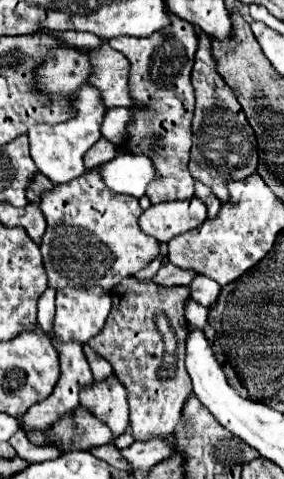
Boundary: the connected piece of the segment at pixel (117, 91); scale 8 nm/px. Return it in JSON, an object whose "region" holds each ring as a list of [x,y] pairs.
{"region":[[[107,39],[95,49],[85,49],[85,47],[79,49],[91,59],[91,73],[87,83],[99,89],[105,109],[131,107],[133,99],[127,87],[127,77],[129,77],[127,57],[115,51]]]}

